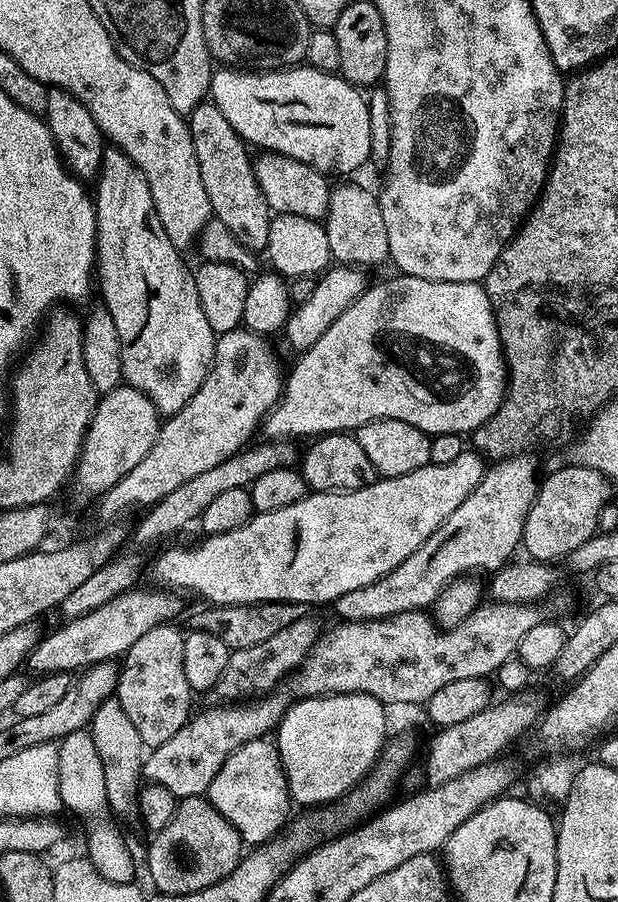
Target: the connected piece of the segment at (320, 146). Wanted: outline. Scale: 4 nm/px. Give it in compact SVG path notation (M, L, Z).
M220 66L213 71L212 74L212 87L210 89L210 100L211 103L214 103L218 106L218 110L222 110L222 114L226 118L226 122L230 122L230 126L234 126L234 130L236 133L240 135L240 139L247 142L249 145L257 144L260 147L260 150L267 150L269 153L275 154L277 156L288 156L292 160L297 160L298 162L302 162L303 164L309 165L316 169L317 172L322 172L325 174L331 174L331 172L352 172L355 168L360 168L363 166L364 163L369 163L370 157L372 155L372 145L374 143L374 137L372 137L372 116L368 113L368 104L366 101L360 97L362 94L361 89L359 87L354 86L353 84L349 84L347 80L344 79L340 74L333 74L331 72L321 72L320 70L311 67L311 66L292 66L287 69L288 72L285 76L276 76L280 74L273 74L271 71L268 70L255 70L256 72L244 72L240 76L241 69L236 66Z

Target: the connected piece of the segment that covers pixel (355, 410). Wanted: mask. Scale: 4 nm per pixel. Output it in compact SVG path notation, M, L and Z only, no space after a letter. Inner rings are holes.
M404 278L401 281L393 296L384 292L384 288L380 284L374 288L372 286L365 287L360 297L320 335L318 342L311 344L301 355L304 357L297 362L296 369L291 375L287 375L279 404L268 413L262 425L262 432L268 435L265 437L276 442L284 442L292 438L288 436L312 435L312 438L316 438L321 434L340 434L345 430L355 430L361 424L368 424L372 420L401 420L418 430L427 432L429 437L441 436L442 434L459 436L475 432L496 413L498 406L504 401L506 352L500 343L500 327L496 324L496 313L493 312L492 303L484 293L483 287L476 282L459 284L445 280L418 280L415 278Z

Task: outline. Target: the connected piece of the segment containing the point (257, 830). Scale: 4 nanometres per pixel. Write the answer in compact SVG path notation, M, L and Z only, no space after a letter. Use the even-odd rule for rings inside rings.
M261 738L234 750L230 758L226 758L222 770L218 770L206 796L238 830L245 845L255 846L271 839L285 823L290 805L288 779L284 776L284 767L280 765L280 753L276 751L275 743Z

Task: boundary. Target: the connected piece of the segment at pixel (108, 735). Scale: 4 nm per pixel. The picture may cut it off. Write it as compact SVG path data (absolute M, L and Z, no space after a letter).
M109 698L102 702L90 725L90 733L98 756L102 760L102 769L106 780L107 807L116 816L135 817L138 812L138 787L141 785L142 767L146 759L146 749L138 730L122 710L120 701Z

